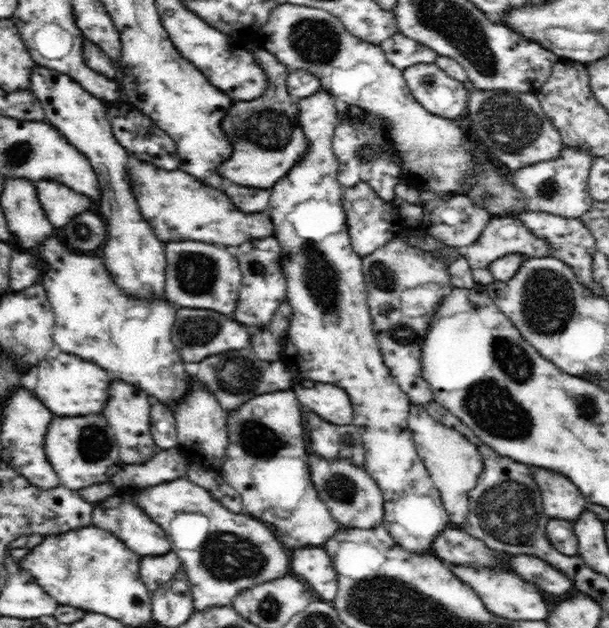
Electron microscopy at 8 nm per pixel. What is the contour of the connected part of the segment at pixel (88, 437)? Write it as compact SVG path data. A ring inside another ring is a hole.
M80 416L80 418L54 418L48 428L48 440L44 440L44 451L51 466L58 474L60 485L69 490L80 490L110 480L120 472L122 466L118 458L118 446L114 433L106 418Z

